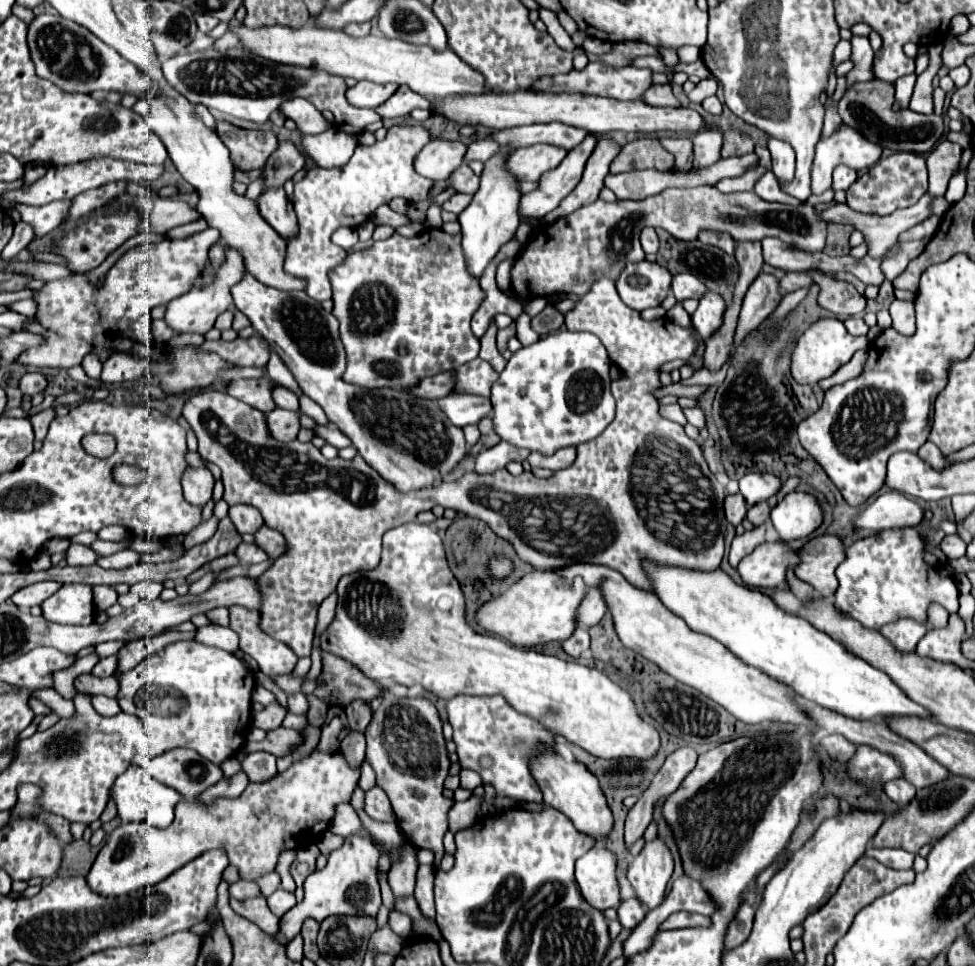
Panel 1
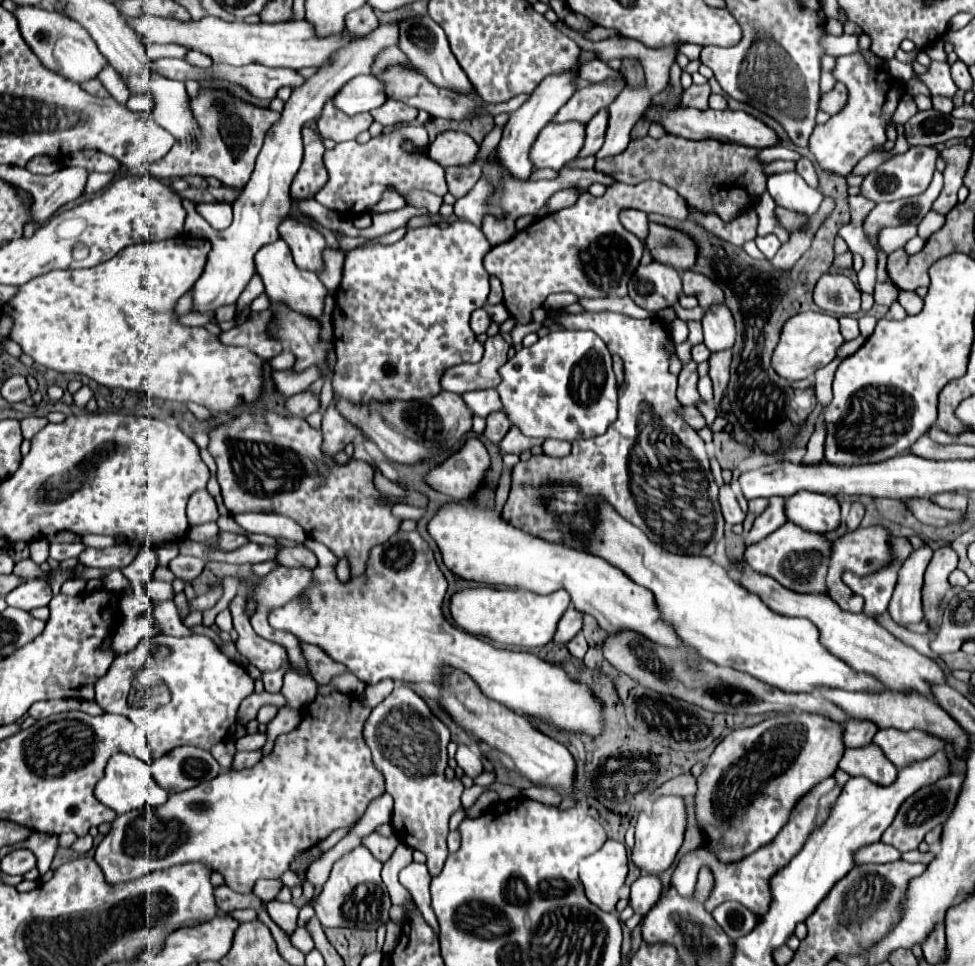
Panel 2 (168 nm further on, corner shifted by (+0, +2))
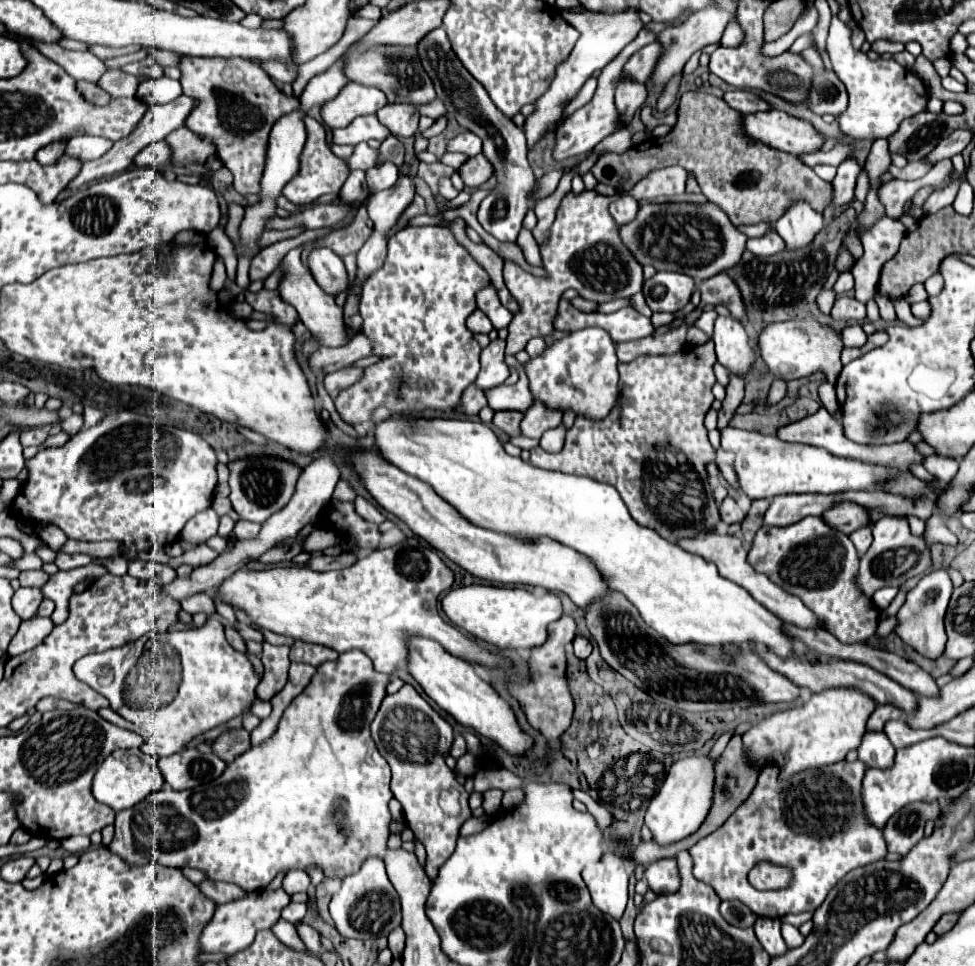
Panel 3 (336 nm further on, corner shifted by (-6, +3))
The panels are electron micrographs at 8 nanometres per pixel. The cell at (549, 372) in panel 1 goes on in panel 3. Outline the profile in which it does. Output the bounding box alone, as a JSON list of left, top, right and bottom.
[523,328,619,420]

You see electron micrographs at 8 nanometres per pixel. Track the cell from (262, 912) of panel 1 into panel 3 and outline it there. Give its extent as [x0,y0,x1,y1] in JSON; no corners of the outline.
[199,880,247,904]

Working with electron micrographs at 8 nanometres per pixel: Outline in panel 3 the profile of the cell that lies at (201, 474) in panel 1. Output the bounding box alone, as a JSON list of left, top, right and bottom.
[181,506,219,544]

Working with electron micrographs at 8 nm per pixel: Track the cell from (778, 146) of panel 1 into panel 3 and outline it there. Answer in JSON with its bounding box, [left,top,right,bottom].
[775,198,823,248]

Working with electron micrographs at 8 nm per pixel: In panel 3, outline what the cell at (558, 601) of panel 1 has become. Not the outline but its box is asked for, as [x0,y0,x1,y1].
[441,584,563,650]

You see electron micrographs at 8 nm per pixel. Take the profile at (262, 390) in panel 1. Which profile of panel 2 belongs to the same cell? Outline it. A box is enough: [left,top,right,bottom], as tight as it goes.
[273,365,321,397]

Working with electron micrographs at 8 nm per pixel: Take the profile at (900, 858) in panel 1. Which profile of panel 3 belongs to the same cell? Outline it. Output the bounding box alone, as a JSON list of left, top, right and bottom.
[689,760,887,918]

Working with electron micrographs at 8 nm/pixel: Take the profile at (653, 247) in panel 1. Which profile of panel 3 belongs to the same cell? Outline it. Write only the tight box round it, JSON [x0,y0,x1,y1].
[609,196,639,226]

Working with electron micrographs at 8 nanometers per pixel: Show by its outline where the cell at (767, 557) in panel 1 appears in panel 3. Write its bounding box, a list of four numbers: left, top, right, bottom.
[749,516,879,642]

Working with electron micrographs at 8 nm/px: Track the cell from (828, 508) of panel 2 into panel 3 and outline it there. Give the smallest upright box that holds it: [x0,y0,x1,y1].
[821,502,869,534]

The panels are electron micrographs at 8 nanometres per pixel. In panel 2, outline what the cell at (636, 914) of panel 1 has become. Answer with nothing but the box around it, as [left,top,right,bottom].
[629,875,661,915]

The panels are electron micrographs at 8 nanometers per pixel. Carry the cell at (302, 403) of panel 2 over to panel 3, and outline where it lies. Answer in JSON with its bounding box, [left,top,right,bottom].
[323,368,363,398]

